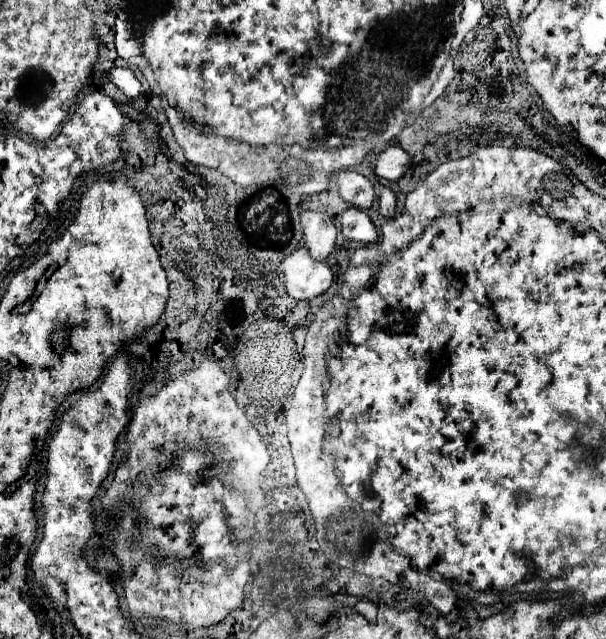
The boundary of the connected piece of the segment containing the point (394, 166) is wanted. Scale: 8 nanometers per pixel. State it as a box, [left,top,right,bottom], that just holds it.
[374,146,412,180]

